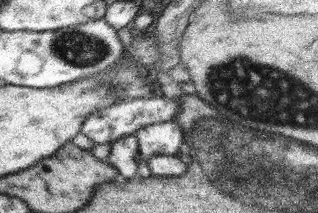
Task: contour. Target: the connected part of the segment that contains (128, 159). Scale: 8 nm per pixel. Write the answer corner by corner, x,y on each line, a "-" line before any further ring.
134,135
118,138
110,143
110,154
107,162
118,169
118,178
116,182
126,182
134,176
138,177
138,165
135,157
138,153
138,145

